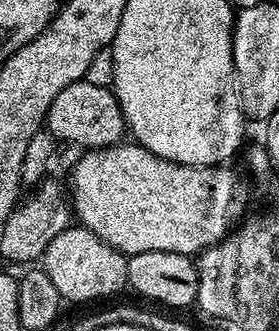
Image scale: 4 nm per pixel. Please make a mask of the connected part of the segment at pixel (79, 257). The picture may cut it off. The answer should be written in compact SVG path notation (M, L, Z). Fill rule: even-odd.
M72 224L44 251L41 268L53 279L57 291L61 291L64 302L95 301L98 297L111 297L127 285L127 257L119 253L109 243L105 243L91 229Z

